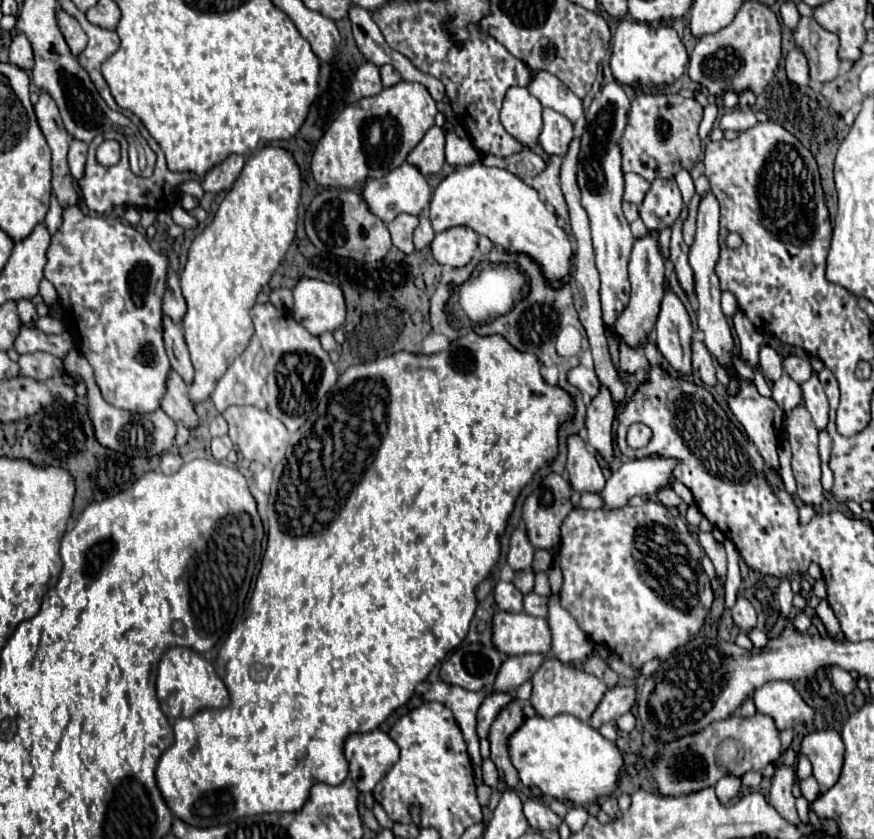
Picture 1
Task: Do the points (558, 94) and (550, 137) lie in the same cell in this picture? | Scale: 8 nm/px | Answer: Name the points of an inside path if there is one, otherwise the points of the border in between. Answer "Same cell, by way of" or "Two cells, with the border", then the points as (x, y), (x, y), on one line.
Two cells, with the border (543, 108), (554, 109), (554, 111), (562, 113), (562, 115), (568, 117), (568, 119), (570, 119), (570, 121), (573, 124)

